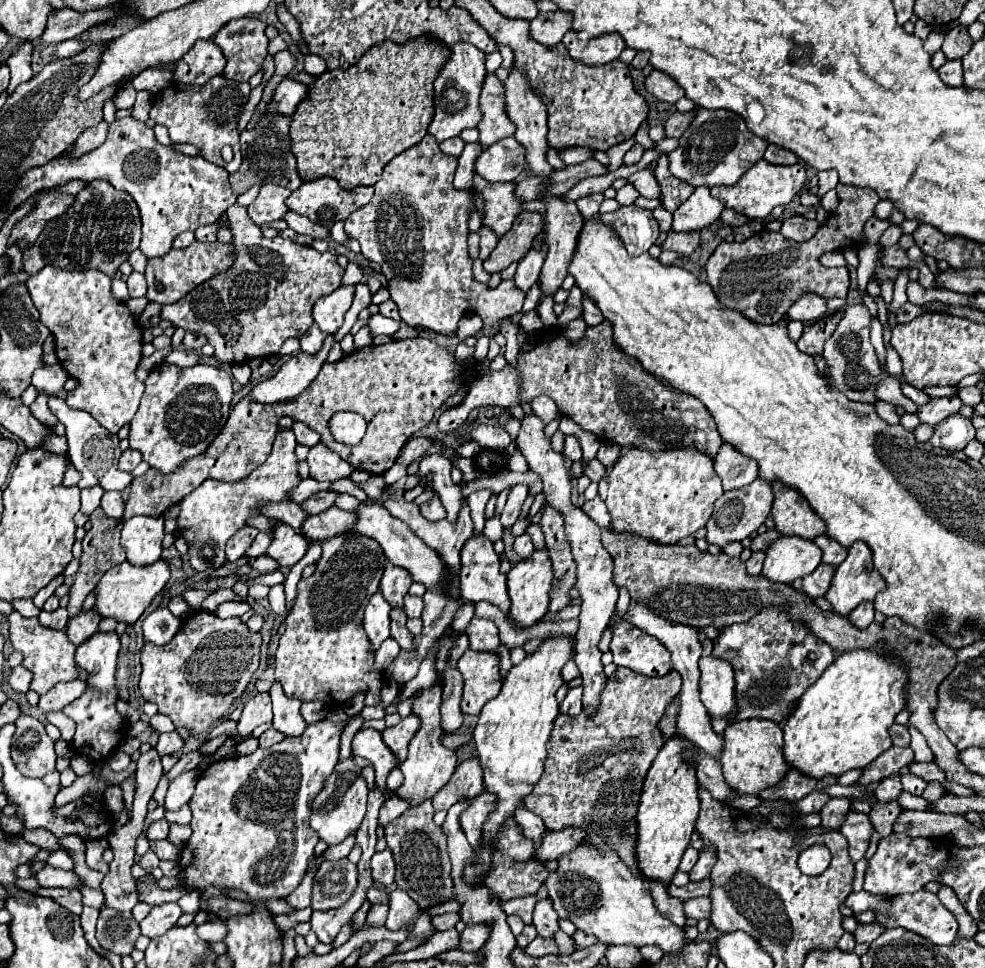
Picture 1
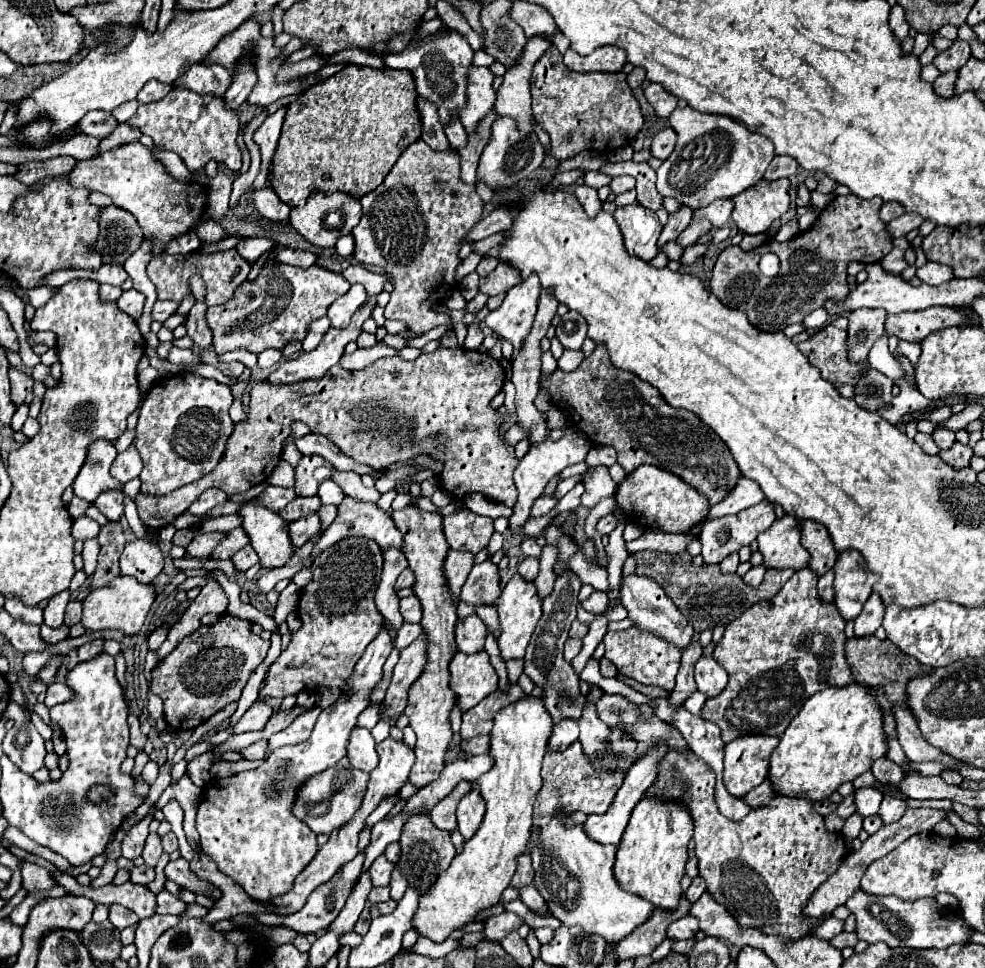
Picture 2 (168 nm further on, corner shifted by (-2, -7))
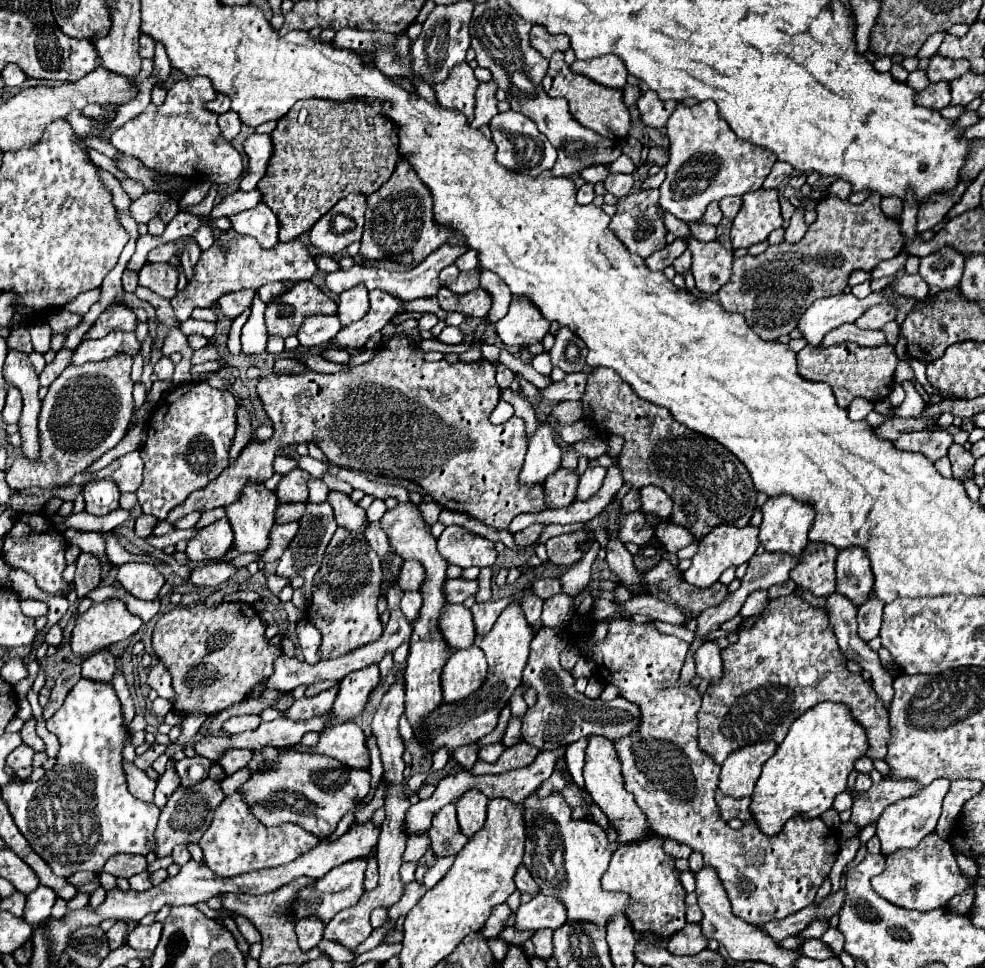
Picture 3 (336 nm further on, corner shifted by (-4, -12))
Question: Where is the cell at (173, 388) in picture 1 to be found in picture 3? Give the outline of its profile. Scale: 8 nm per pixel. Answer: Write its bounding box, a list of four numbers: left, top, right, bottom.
[137,382,237,520]

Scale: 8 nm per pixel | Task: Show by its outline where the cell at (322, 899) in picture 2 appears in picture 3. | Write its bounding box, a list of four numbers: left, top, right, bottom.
[295,918,325,952]

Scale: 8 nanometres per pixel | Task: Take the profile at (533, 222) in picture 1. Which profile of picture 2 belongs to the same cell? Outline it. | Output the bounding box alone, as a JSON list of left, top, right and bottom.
[479,261,521,297]

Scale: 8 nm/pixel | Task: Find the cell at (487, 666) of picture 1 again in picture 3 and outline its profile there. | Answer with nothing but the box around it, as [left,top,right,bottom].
[441,646,487,702]

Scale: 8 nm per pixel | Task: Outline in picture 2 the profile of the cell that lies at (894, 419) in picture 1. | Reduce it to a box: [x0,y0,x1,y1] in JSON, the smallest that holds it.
[915,433,939,455]

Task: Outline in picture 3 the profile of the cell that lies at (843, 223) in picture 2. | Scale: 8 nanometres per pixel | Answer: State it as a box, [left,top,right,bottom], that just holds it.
[717,192,905,340]

